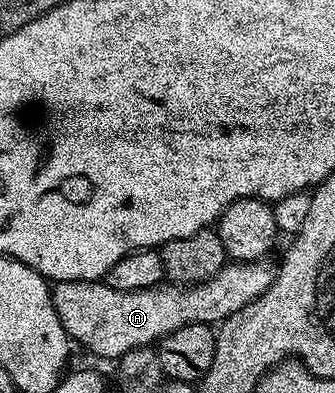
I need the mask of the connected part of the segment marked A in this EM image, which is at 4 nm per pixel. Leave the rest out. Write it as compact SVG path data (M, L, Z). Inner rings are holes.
M263 257L251 262L228 261L224 263L218 273L206 279L204 283L180 285L164 281L158 287L137 289L136 291L113 289L106 281L55 283L51 300L57 309L57 317L61 321L61 325L78 346L80 343L81 346L88 347L93 354L100 355L103 359L118 361L125 353L129 353L133 349L158 344L160 339L164 339L177 329L188 327L194 323L218 325L233 313L237 313L237 309L245 309L245 305L249 305L257 297L261 297L261 293L265 293L265 289L269 289L269 285L273 285L277 267L274 262L272 264L266 262L269 261Z

